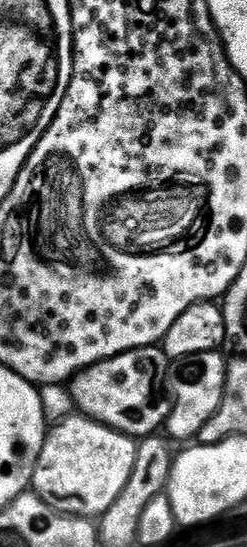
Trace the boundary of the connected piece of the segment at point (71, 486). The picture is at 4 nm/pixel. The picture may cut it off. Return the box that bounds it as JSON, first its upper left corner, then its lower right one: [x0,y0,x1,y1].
[31,415,137,516]

